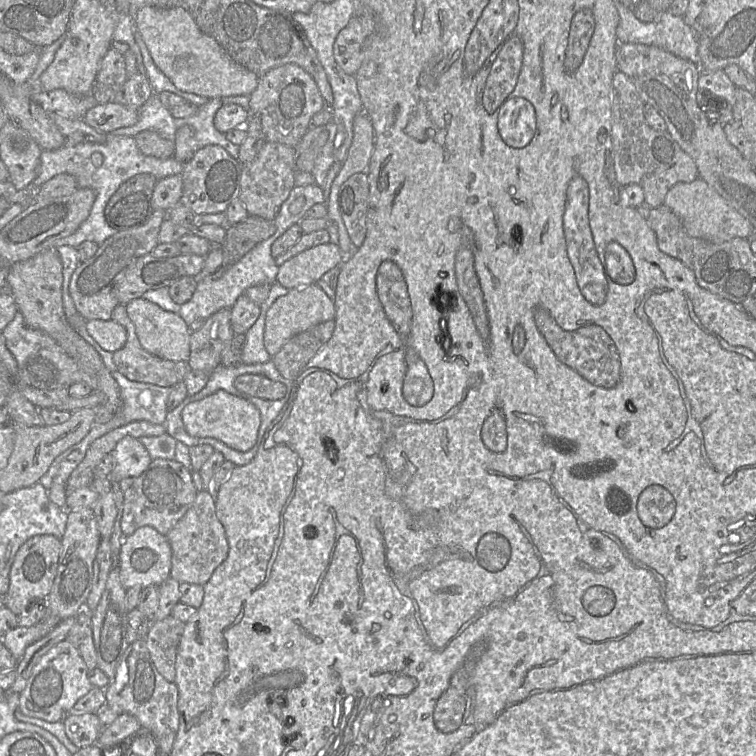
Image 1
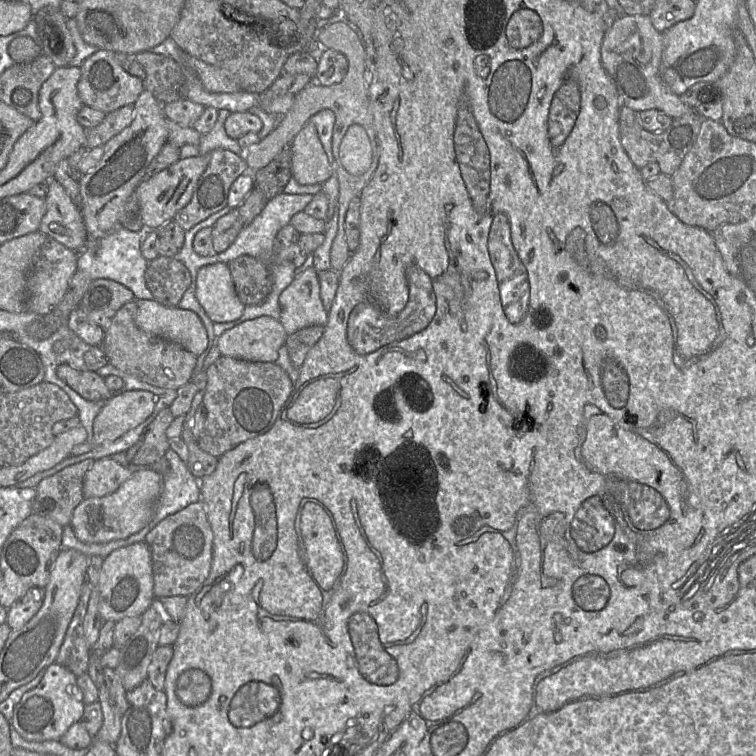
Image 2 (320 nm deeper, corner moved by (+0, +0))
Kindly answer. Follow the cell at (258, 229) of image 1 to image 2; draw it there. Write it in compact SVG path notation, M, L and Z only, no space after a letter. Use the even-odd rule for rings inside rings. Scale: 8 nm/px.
M291 144L284 146L282 151L264 168L253 173L254 188L263 192L267 200L273 199L284 189L292 178Z

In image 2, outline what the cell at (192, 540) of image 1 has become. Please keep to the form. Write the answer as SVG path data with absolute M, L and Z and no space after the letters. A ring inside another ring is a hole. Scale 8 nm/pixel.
M201 500L161 520L145 537L152 558L154 597L188 597L208 577L212 562L213 532Z

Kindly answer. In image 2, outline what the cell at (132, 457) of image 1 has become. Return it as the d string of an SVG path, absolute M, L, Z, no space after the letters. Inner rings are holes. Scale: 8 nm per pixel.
M112 457L95 460L85 473L83 480L84 498L103 497L116 491L126 481L132 471Z

